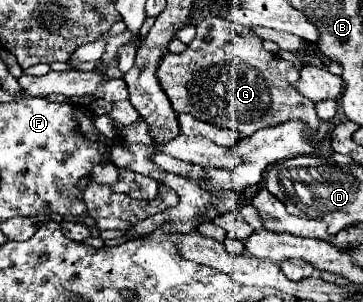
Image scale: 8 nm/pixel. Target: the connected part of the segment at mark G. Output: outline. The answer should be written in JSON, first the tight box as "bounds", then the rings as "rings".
{"bounds":[157,16,319,136],"rings":[[[207,16],[197,26],[197,34],[183,54],[165,52],[157,78],[175,112],[231,128],[241,136],[251,136],[261,128],[277,126],[289,118],[301,118],[309,126],[317,126],[319,122],[315,104],[293,90],[293,82],[299,78],[295,62],[267,52],[257,34],[227,18]]]}

